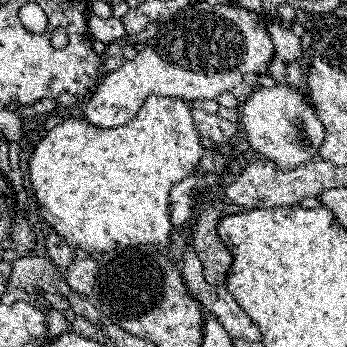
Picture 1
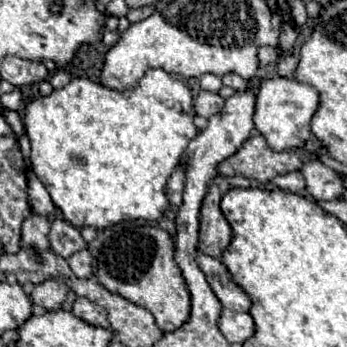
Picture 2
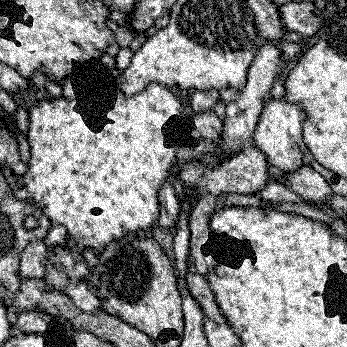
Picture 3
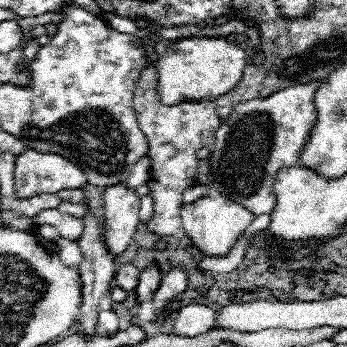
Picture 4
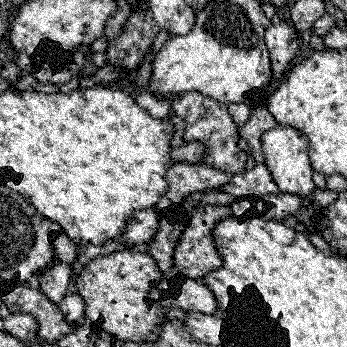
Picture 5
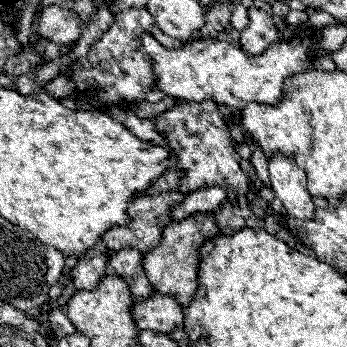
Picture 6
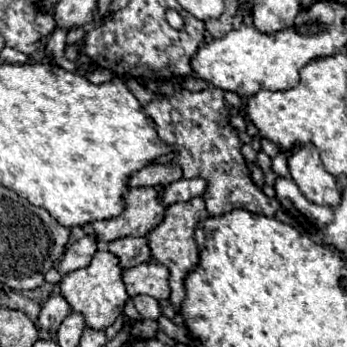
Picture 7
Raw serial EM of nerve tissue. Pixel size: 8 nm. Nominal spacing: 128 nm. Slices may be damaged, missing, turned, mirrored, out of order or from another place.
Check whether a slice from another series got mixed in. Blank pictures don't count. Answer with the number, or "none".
4

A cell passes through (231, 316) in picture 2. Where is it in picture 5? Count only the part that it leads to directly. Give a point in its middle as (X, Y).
(212, 330)

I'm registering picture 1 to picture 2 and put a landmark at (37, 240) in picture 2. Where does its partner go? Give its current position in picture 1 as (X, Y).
(35, 258)

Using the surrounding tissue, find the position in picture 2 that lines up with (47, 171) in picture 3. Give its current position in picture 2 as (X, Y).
(40, 146)

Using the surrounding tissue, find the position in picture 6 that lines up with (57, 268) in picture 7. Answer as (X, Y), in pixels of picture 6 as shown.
(54, 290)

